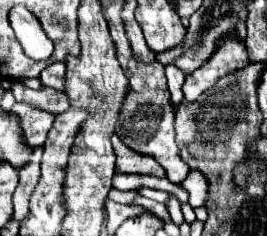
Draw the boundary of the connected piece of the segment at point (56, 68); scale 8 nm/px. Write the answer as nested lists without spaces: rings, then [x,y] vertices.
[[[53,62],[51,66],[47,66],[41,76],[39,76],[43,86],[55,88],[55,90],[63,90],[63,82],[65,82],[65,64],[63,62]]]

